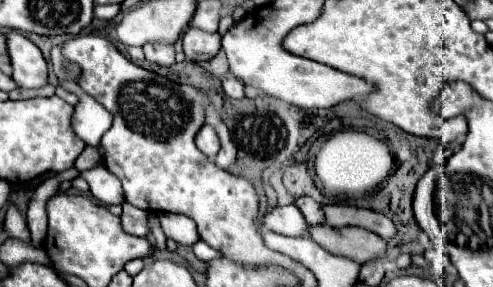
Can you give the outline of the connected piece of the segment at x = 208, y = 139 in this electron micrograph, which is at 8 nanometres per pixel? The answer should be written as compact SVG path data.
M204 124L200 130L198 130L198 134L196 134L196 148L202 152L202 154L206 154L208 158L214 158L216 154L218 154L218 150L220 150L220 142L218 142L218 136L216 136L216 132L208 126L208 124Z

